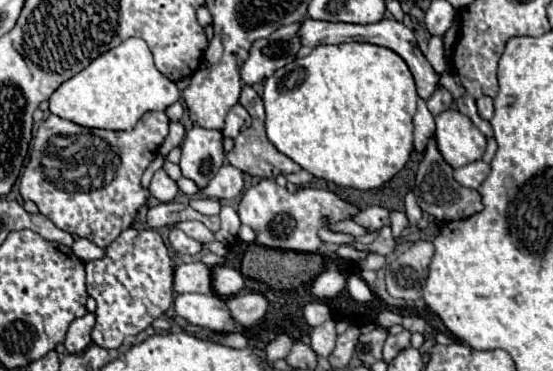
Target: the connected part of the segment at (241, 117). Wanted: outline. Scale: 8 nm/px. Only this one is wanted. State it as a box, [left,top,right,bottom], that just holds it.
[222,105,250,137]

